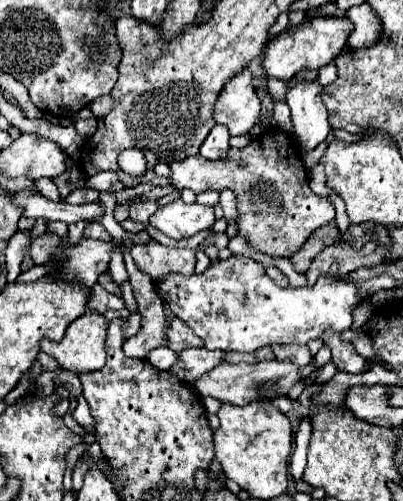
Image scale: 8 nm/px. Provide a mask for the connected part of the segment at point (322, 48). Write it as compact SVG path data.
M305 17L295 29L285 29L279 35L273 35L265 47L263 71L269 77L289 81L301 69L321 69L323 65L331 63L347 43L353 25L347 17Z

